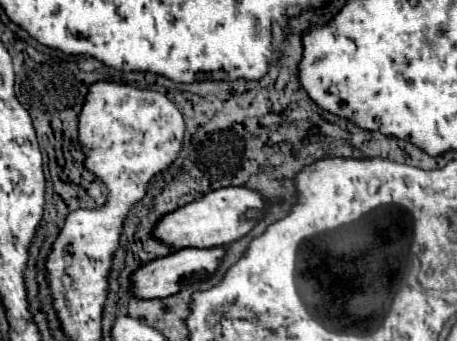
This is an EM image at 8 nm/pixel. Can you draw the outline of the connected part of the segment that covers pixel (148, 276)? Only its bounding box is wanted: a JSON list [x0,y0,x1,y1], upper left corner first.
[131,246,227,298]

